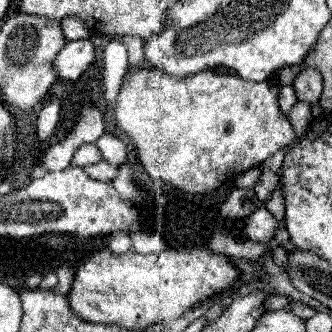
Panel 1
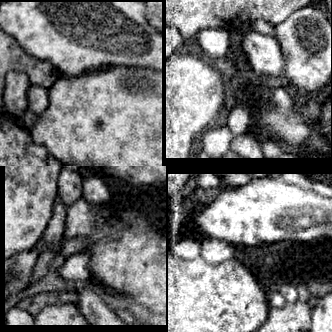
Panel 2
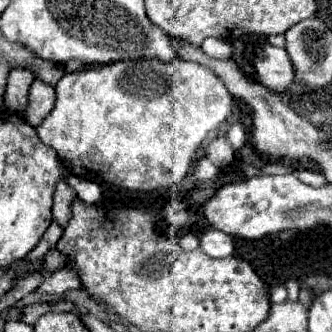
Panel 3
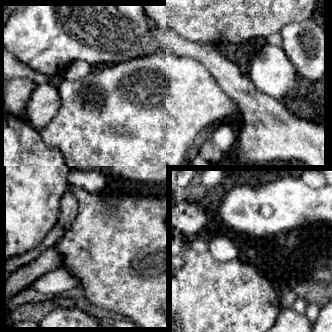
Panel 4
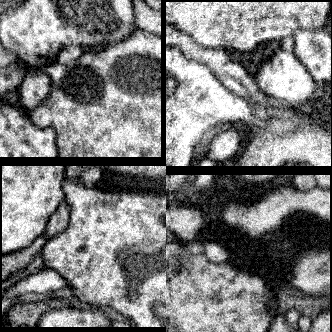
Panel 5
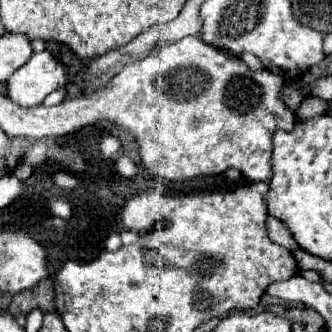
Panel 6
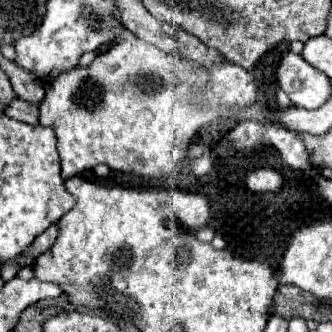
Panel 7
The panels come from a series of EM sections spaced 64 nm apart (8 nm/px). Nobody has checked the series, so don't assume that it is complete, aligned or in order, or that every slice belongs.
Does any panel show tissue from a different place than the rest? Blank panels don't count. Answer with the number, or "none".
none

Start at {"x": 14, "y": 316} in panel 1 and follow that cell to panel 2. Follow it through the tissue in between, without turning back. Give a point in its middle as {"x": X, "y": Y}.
{"x": 331, "y": 318}

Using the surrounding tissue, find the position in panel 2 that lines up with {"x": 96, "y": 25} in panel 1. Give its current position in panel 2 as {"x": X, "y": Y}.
{"x": 233, "y": 16}

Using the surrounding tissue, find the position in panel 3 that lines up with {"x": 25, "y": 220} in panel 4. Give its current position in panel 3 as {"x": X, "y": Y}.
{"x": 19, "y": 225}

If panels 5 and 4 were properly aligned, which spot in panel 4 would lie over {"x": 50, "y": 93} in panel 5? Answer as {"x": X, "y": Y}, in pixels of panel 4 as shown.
{"x": 59, "y": 107}

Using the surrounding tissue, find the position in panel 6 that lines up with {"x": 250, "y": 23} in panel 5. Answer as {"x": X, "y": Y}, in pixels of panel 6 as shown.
{"x": 80, "y": 22}

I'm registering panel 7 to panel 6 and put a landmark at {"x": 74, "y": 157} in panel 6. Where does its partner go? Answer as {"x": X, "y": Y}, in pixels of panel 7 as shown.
{"x": 257, "y": 157}

